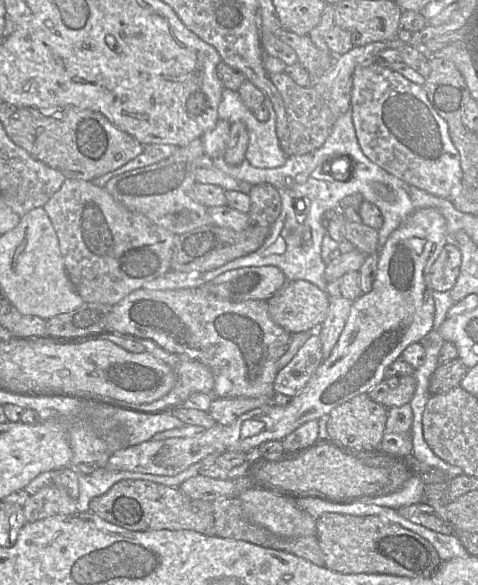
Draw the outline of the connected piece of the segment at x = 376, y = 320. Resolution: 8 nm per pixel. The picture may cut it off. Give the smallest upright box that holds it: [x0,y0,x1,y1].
[107,208,450,476]

